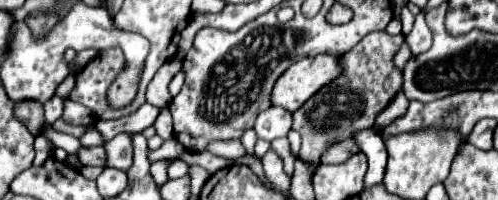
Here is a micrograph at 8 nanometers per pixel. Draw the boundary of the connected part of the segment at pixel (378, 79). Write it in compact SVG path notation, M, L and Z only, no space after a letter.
M385 31L369 33L361 45L353 47L349 53L341 55L345 65L345 77L339 77L333 81L333 85L327 85L321 89L321 93L315 93L297 113L293 113L293 129L301 133L301 151L299 157L303 161L319 163L321 153L347 137L351 137L357 129L369 129L375 123L375 115L387 107L387 103L393 99L397 89L401 89L403 77L393 65L393 53L397 51L397 45L401 45L403 35L391 37Z

